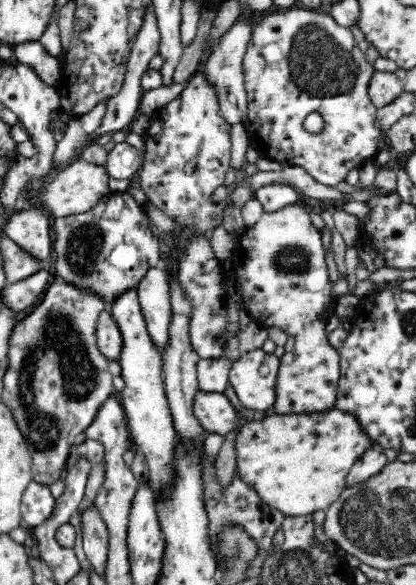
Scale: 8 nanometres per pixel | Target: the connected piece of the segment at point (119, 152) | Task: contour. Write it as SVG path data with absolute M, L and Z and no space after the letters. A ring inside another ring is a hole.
M125 141L117 143L115 147L108 152L104 169L109 178L117 180L129 180L135 172L138 172L142 165L143 155L140 151Z

